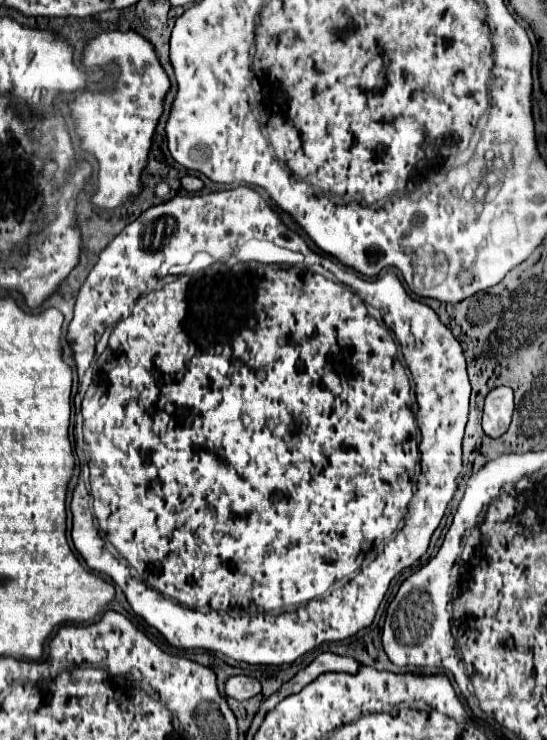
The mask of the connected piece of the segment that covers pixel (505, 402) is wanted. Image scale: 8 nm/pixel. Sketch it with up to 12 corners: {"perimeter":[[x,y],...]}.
{"perimeter":[[493,388],[485,398],[483,430],[491,438],[507,432],[513,390]]}

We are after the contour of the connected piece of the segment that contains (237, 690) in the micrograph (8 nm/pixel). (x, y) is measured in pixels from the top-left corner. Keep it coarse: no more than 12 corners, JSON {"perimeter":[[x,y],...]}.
{"perimeter":[[231,676],[225,682],[225,696],[239,702],[261,690],[251,676]]}

